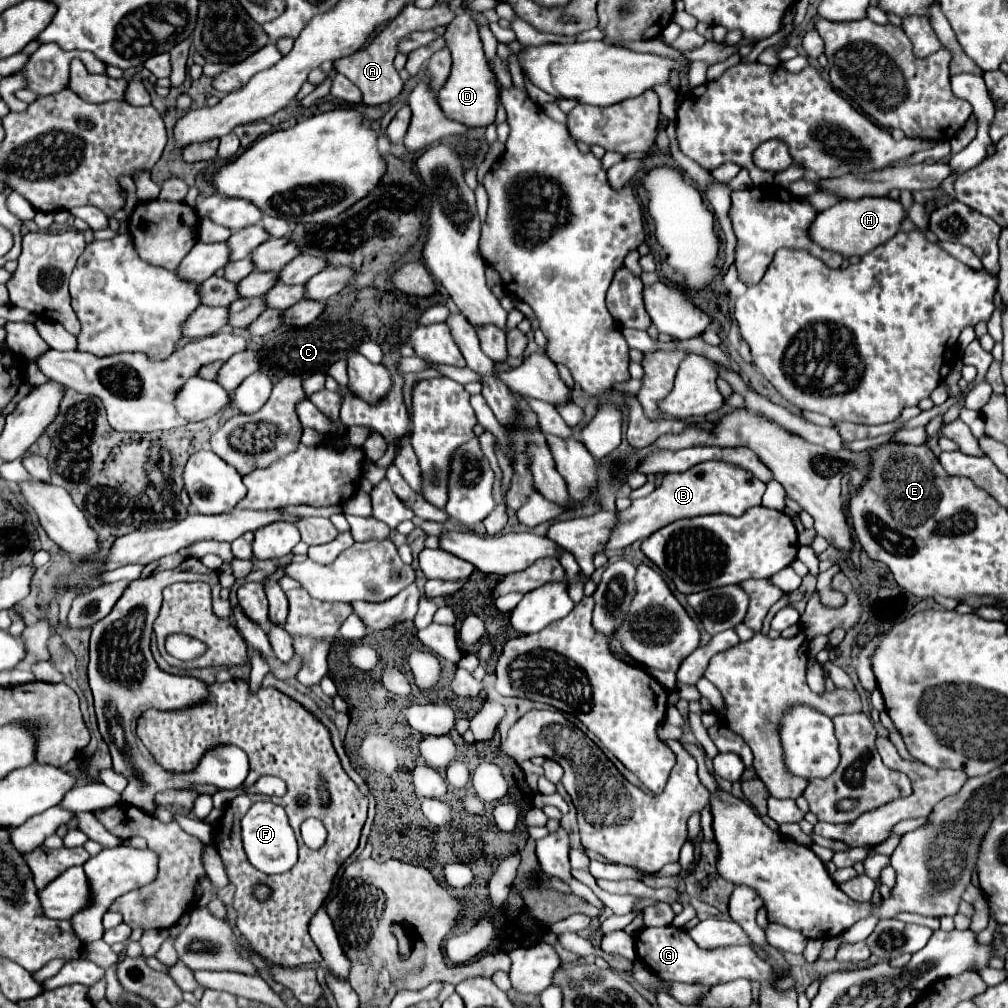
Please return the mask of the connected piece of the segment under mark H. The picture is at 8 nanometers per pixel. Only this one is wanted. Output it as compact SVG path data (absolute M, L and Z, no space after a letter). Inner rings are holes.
M862 197L856 201L842 201L818 213L816 221L810 225L810 237L818 245L836 251L842 257L850 257L850 255L862 257L874 247L890 241L900 231L900 225L906 219L906 215L908 213L902 207L902 203L888 197Z

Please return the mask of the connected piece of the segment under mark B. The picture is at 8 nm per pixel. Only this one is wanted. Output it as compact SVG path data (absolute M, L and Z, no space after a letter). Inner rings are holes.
M704 461L690 467L684 473L666 473L662 477L662 485L656 487L648 497L632 501L626 511L620 511L620 529L612 533L612 541L608 541L606 549L622 549L632 545L634 541L642 541L660 527L674 523L676 519L710 515L710 513L726 513L726 515L744 515L750 507L760 505L766 485L752 477L746 469L722 463L722 461Z

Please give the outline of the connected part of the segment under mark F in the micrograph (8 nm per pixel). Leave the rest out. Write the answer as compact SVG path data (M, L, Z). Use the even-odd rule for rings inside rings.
M260 801L250 807L242 819L242 841L250 863L264 873L288 871L298 859L298 843L284 809L272 801Z

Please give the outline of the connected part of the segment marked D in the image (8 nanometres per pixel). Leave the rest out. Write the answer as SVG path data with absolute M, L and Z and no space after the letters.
M470 13L456 15L454 21L448 25L444 33L446 45L452 55L452 73L450 79L446 81L444 89L438 93L438 105L440 109L454 121L460 121L468 127L488 127L496 119L496 109L498 109L498 79L496 73L492 71L484 49L482 41L478 37L478 25L470 17Z

